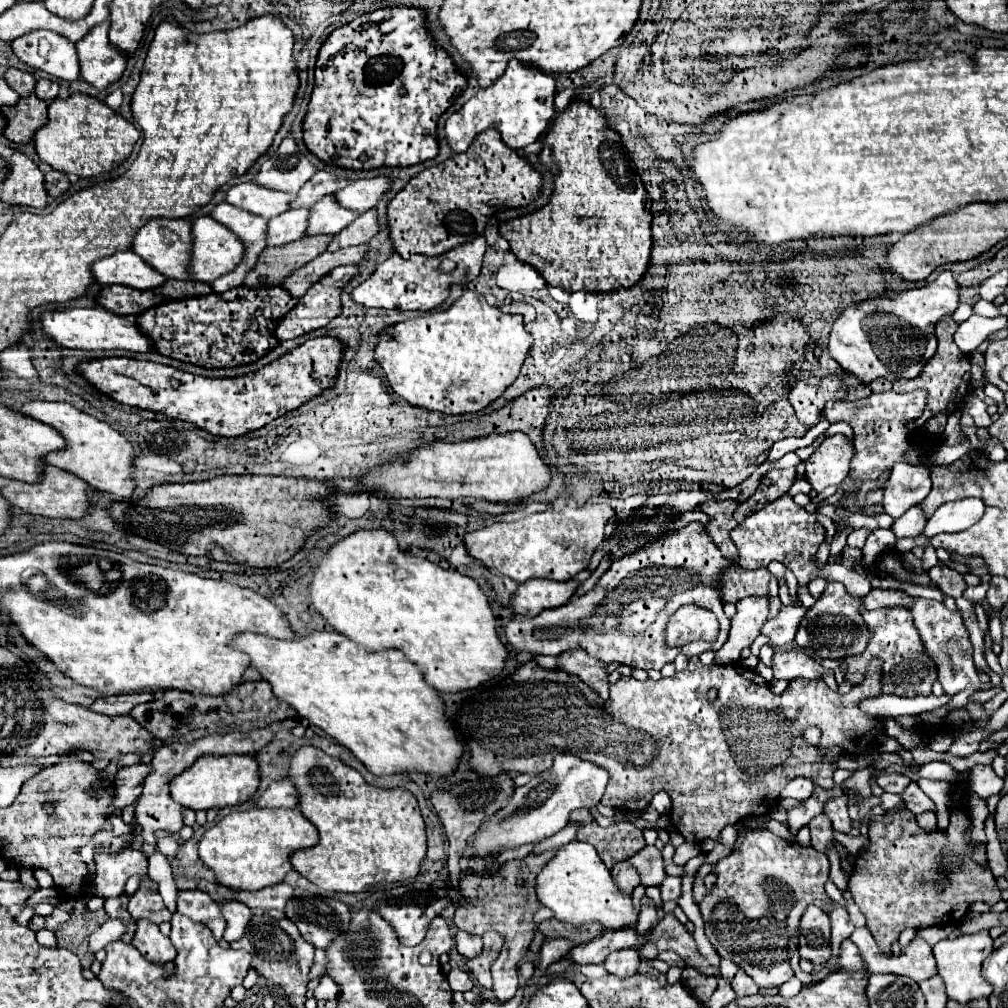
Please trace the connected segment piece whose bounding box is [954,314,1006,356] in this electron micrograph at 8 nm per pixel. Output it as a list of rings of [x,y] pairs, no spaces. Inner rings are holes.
[[[972,314],[966,322],[962,322],[954,334],[954,342],[956,346],[966,352],[966,356],[970,356],[990,334],[994,334],[996,330],[1006,326],[1006,318],[998,316],[998,318],[984,318],[978,314]]]

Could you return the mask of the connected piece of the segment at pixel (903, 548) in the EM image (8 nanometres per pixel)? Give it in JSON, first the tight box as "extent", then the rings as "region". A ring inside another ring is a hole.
{"extent":[896,536,926,552],"region":[[[918,536],[918,538],[898,538],[896,540],[896,548],[900,552],[910,552],[914,546],[924,546],[926,544],[926,536]]]}

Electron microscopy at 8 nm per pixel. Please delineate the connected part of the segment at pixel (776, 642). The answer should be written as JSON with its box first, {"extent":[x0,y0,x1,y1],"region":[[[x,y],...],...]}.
{"extent":[762,606,806,647],"region":[[[782,606],[778,618],[766,620],[762,626],[762,634],[769,637],[769,644],[772,647],[783,646],[792,642],[796,636],[796,630],[800,626],[800,620],[806,616],[804,606]]]}

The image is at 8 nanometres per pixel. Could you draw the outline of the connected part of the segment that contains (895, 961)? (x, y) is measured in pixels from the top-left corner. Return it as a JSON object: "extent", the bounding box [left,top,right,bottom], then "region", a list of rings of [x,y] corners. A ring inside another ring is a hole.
{"extent":[850,928,938,982],"region":[[[856,928],[850,940],[862,952],[862,958],[872,974],[898,974],[908,976],[914,982],[922,982],[938,974],[932,948],[920,936],[916,936],[906,948],[902,948],[900,956],[886,956],[884,952],[880,952],[868,928]]]}

